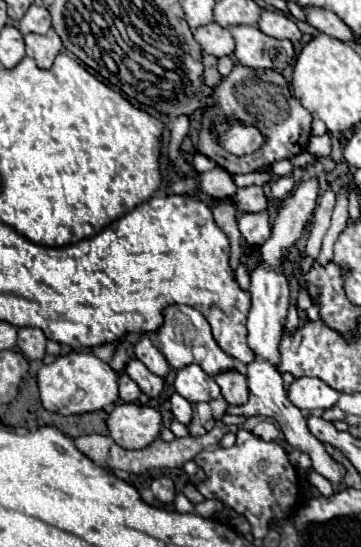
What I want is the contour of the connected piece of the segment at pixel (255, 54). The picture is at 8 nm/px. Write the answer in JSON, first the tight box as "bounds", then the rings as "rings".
{"bounds":[229,26,295,72],"rings":[[[231,26],[229,32],[237,42],[235,58],[247,68],[273,68],[283,72],[295,58],[289,40],[265,36],[257,26]]]}

